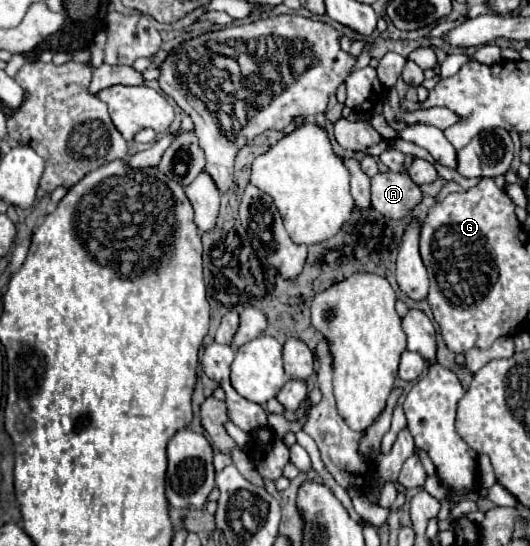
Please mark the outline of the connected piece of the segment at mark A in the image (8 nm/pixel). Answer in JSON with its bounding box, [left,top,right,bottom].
[371,173,423,219]

